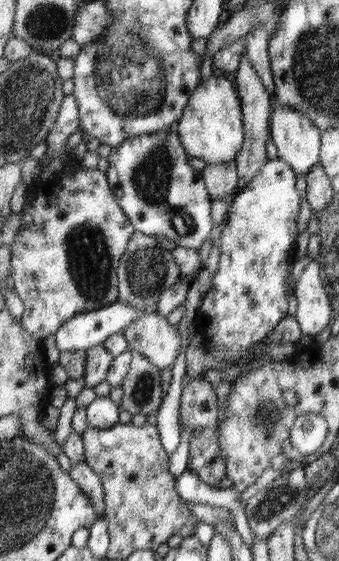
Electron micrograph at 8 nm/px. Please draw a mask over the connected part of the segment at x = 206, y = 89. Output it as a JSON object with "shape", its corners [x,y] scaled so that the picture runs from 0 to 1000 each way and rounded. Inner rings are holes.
{"shape":[[[625,132],[608,146],[590,148],[525,214],[522,239],[558,278],[569,278],[614,294],[693,289],[723,251],[720,205],[708,201],[708,178],[699,159],[661,134]]]}

